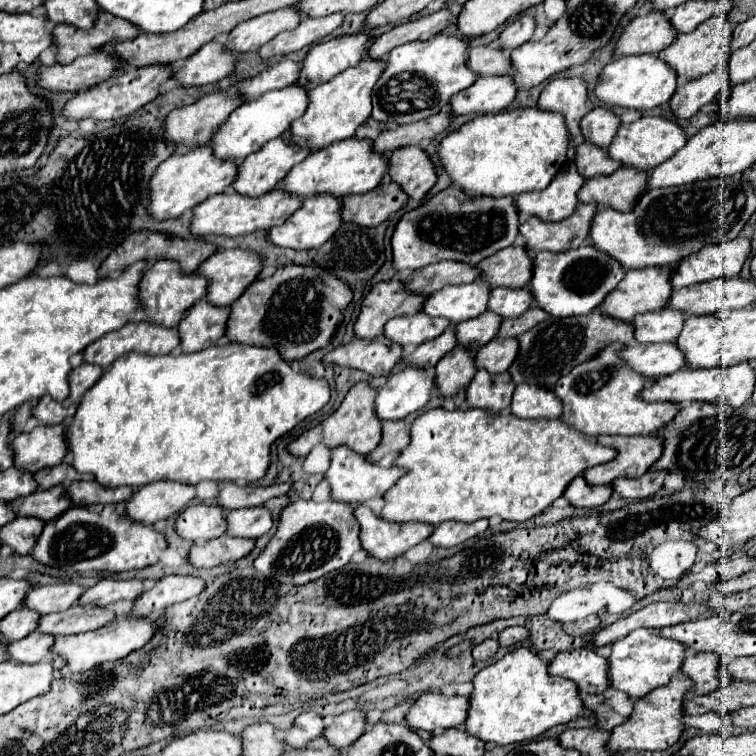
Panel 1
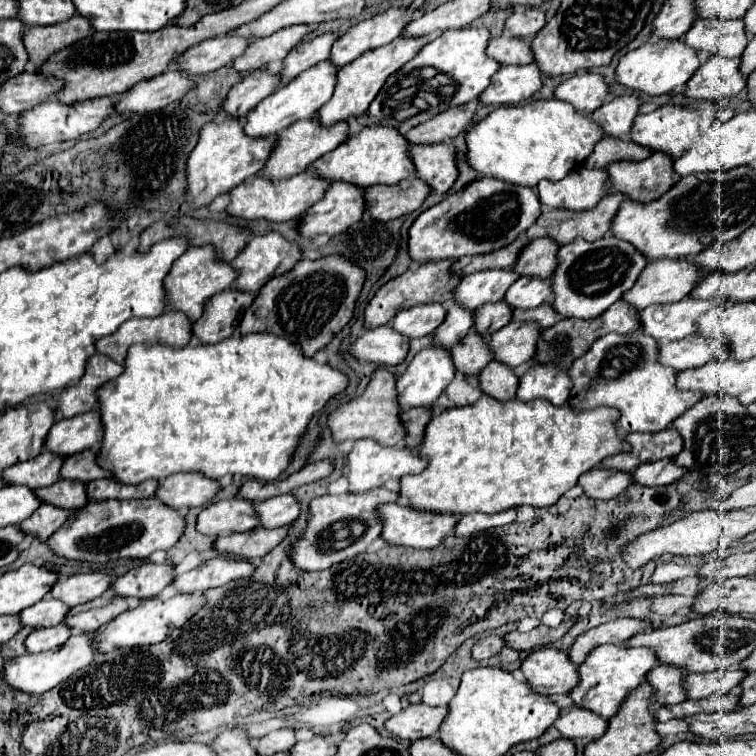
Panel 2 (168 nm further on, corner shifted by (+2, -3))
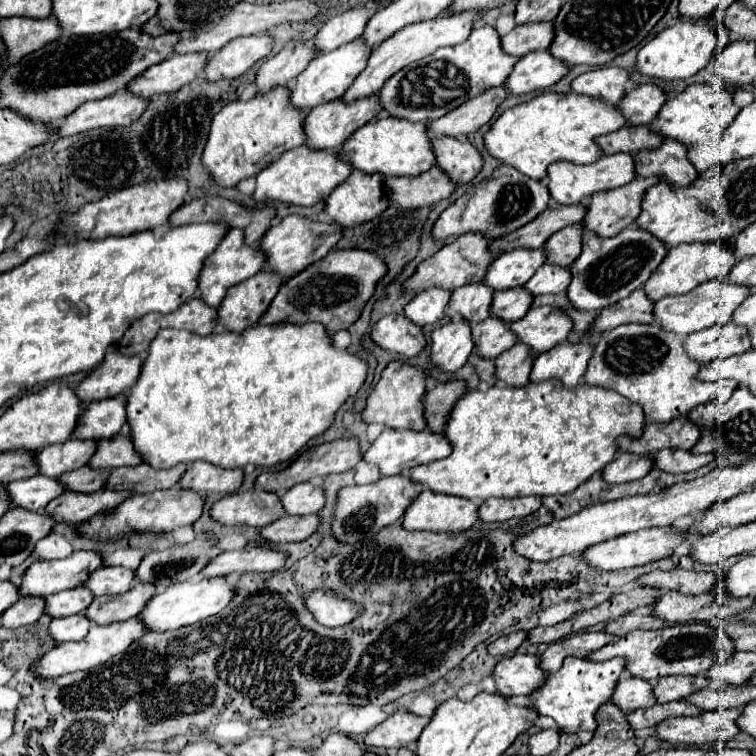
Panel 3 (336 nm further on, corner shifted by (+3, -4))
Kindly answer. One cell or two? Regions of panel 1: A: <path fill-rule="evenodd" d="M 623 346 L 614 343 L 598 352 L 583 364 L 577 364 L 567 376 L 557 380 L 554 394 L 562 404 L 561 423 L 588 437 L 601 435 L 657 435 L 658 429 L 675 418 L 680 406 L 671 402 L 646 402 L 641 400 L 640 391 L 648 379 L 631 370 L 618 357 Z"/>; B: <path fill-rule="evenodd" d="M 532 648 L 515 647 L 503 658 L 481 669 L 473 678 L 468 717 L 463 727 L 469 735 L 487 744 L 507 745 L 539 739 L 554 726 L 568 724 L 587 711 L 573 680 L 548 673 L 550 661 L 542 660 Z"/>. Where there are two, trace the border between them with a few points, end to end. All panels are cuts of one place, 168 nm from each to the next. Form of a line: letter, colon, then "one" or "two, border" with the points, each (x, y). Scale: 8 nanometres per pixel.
A: one
B: one

